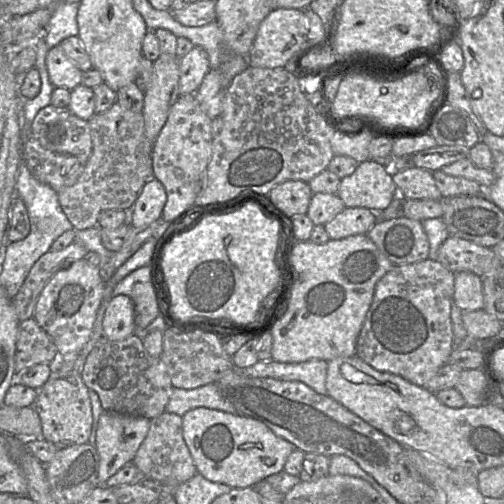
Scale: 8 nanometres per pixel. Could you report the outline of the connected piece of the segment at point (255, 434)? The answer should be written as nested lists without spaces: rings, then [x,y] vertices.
[[[205,407],[183,415],[182,432],[197,472],[231,489],[254,487],[268,476],[284,471],[288,456],[297,449],[259,420]]]

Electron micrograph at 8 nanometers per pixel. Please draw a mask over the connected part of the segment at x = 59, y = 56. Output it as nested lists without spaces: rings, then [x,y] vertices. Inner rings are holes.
[[[59,45],[49,49],[46,66],[54,87],[73,90],[82,84],[83,71],[68,58]]]

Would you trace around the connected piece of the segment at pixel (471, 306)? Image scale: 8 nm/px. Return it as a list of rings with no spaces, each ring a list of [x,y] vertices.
[[[470,271],[455,273],[453,303],[462,311],[483,309],[482,278]]]

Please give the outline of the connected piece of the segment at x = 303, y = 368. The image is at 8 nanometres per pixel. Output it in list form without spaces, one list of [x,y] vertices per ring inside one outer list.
[[[312,359],[299,363],[282,363],[274,360],[258,361],[240,370],[253,378],[274,378],[284,381],[300,381],[315,392],[326,395],[326,376],[328,361]]]

